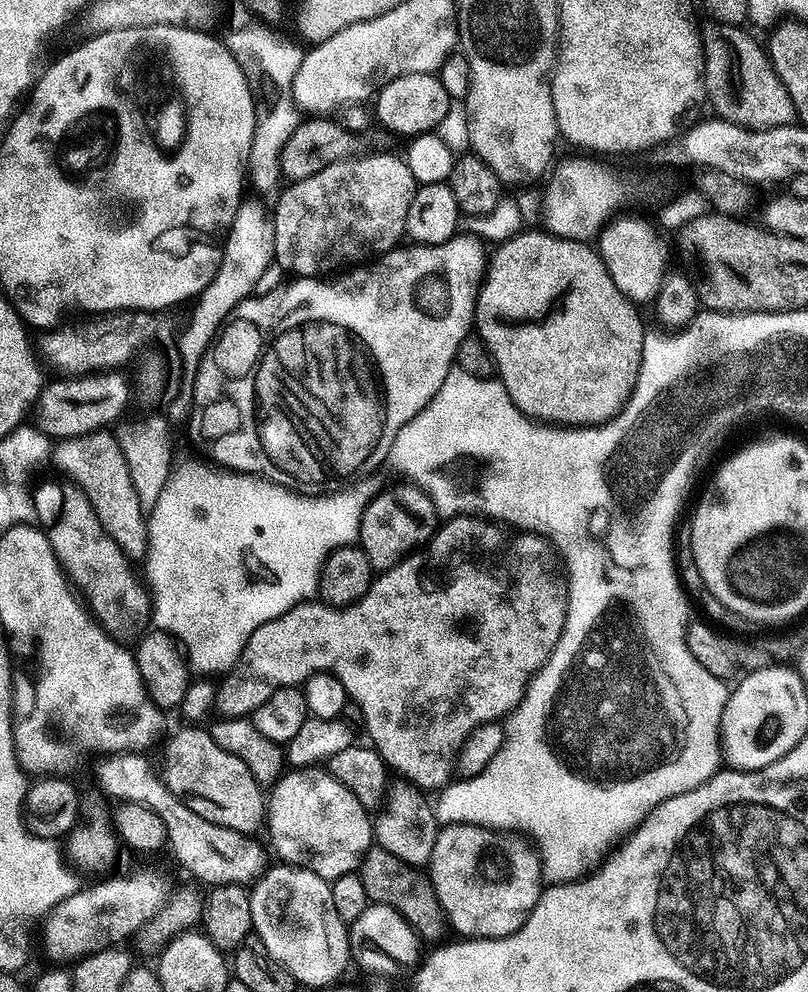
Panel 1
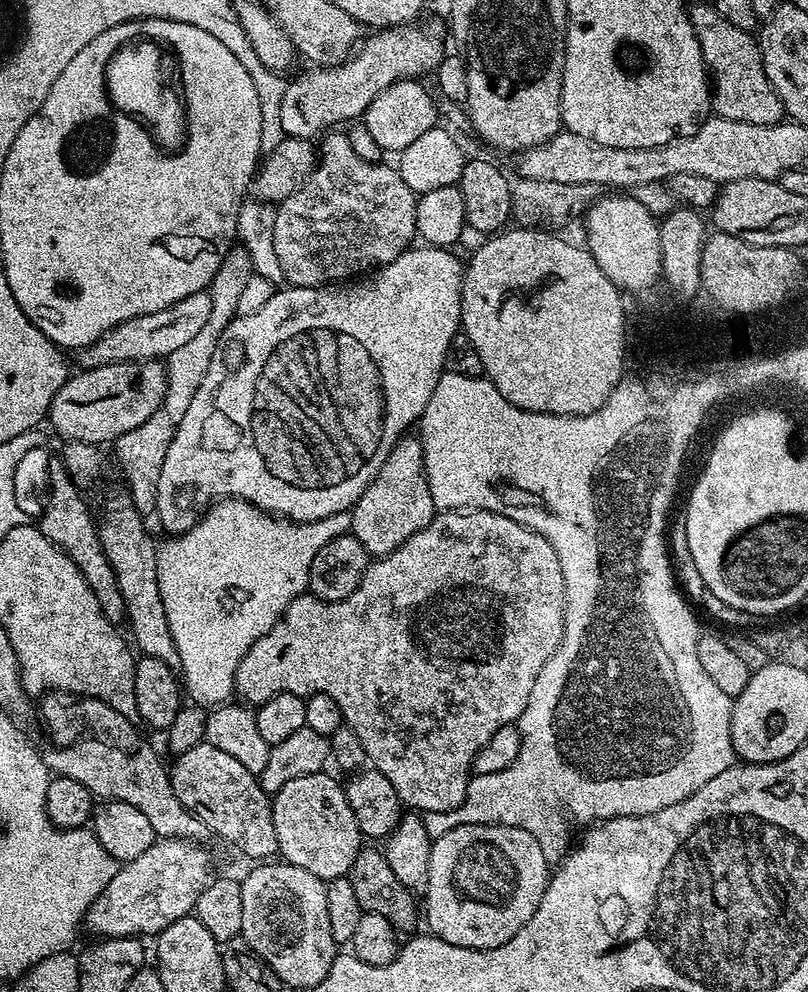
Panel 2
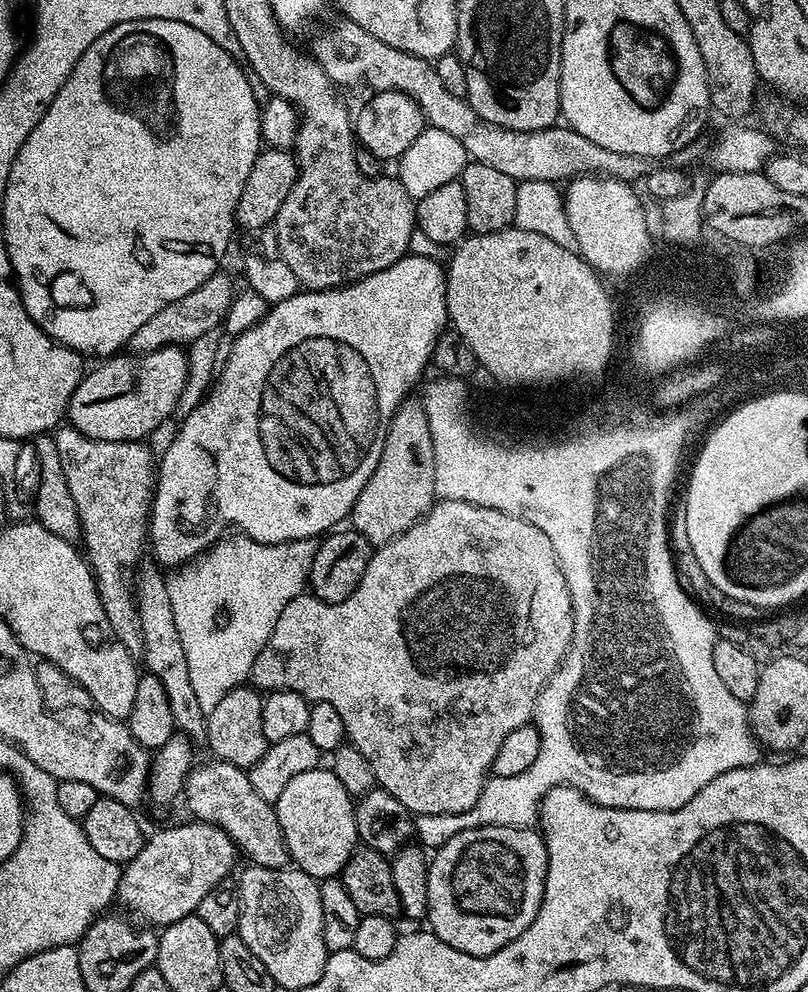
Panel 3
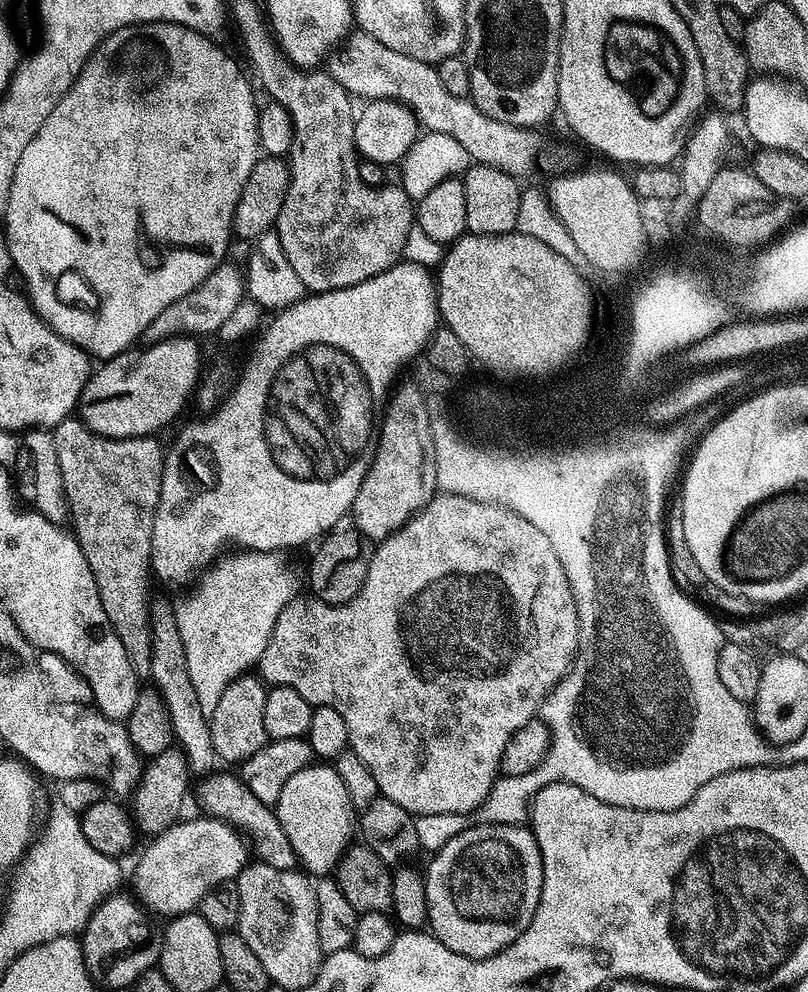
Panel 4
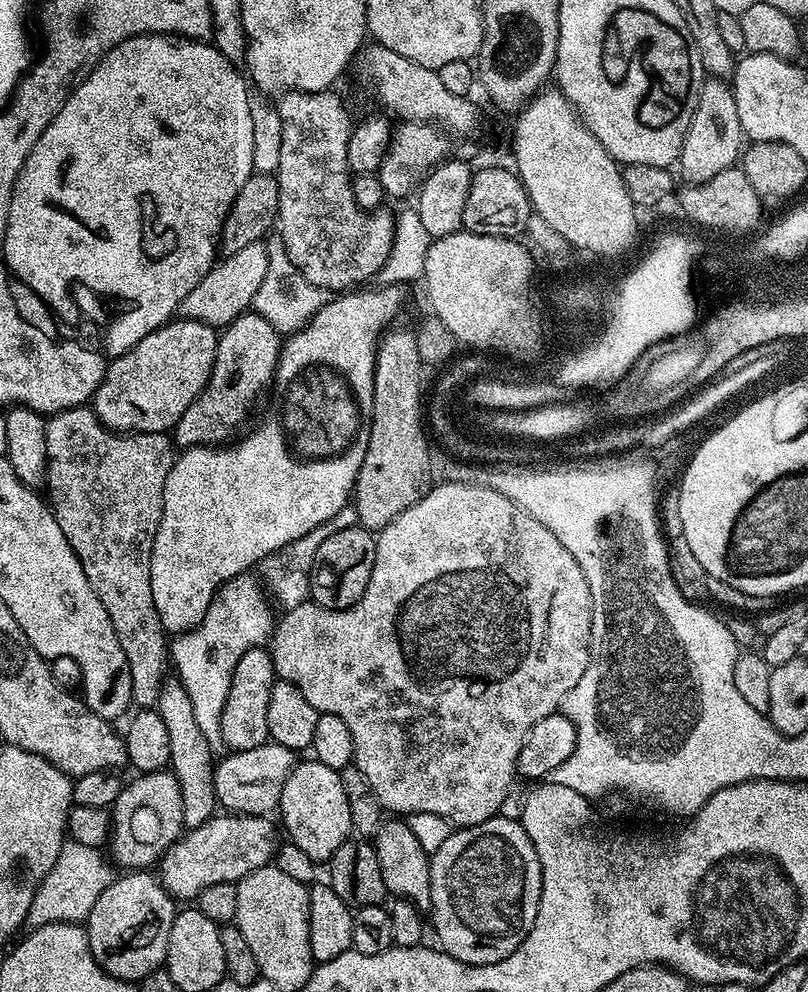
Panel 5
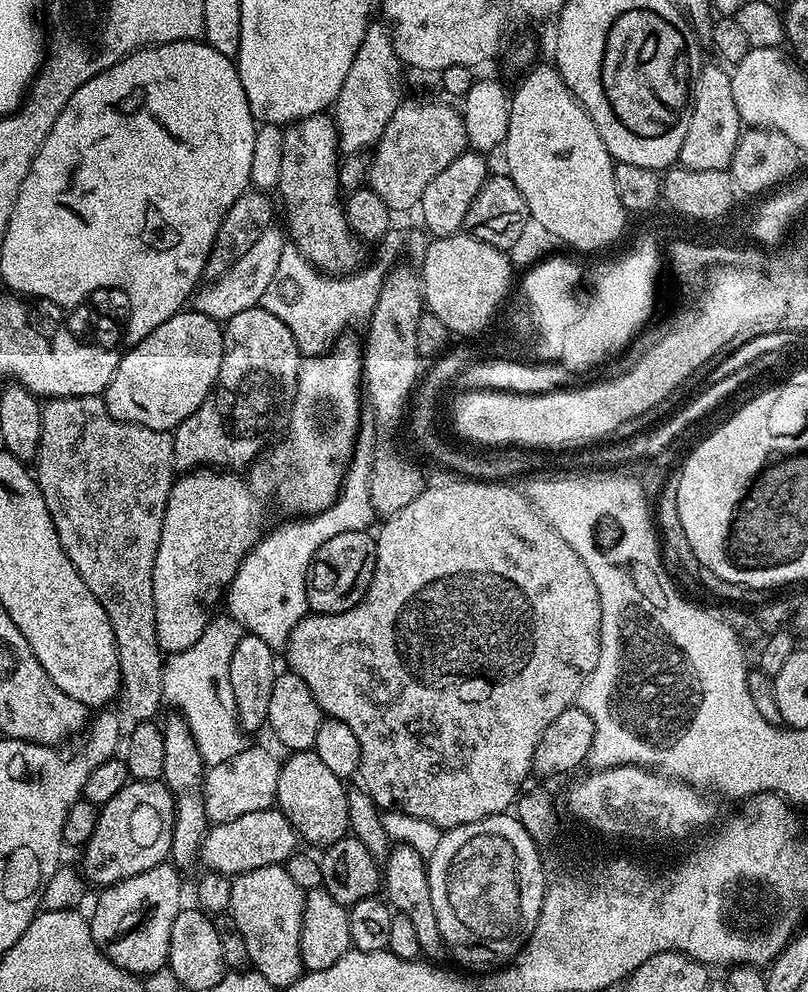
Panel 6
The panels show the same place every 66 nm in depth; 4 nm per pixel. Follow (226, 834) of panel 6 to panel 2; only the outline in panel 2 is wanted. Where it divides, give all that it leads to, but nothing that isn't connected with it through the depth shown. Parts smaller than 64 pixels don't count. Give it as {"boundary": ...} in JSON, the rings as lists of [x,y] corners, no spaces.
{"boundary":[[[160,838],[146,854],[121,863],[118,874],[110,878],[106,890],[88,907],[87,927],[89,924],[100,938],[145,938],[189,915],[195,909],[198,894],[202,894],[213,875],[212,860],[204,847],[195,840]]]}

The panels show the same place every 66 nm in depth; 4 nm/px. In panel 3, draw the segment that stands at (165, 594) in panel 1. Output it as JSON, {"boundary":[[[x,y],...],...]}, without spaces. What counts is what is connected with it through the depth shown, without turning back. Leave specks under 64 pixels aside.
{"boundary":[[[232,534],[229,540],[220,538],[212,547],[201,552],[195,560],[179,565],[173,576],[167,577],[170,607],[174,609],[174,623],[178,626],[178,638],[182,638],[182,650],[186,650],[186,666],[190,666],[190,683],[198,697],[198,706],[204,713],[214,710],[230,690],[243,685],[252,675],[254,658],[266,646],[278,614],[294,597],[305,591],[308,571],[316,553],[317,541],[289,540],[286,544],[259,544],[243,534]]]}

